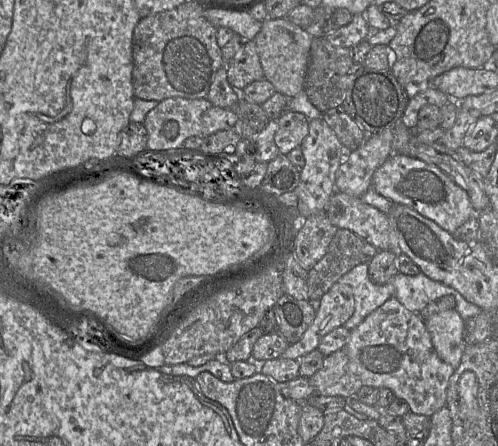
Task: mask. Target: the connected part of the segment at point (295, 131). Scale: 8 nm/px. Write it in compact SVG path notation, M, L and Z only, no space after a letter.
M287 110L279 117L278 129L274 142L280 154L287 155L294 148L300 147L308 135L310 120L302 113Z

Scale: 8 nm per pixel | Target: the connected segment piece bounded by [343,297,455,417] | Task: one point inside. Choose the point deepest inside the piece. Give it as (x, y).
(391, 348)

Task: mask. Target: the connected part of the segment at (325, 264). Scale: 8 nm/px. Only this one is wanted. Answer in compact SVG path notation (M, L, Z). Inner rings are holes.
M338 229L334 234L325 255L308 271L308 297L315 309L321 297L338 282L338 280L353 269L363 263L369 263L378 252L374 246L347 229Z

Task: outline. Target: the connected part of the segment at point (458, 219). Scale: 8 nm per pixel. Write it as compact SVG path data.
M392 154L373 173L371 188L393 204L411 207L449 233L475 216L467 193L435 165L402 154Z

